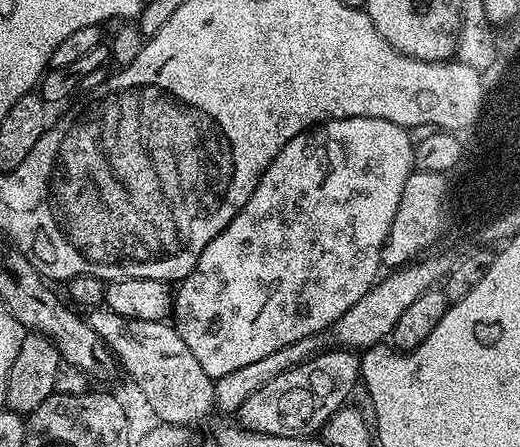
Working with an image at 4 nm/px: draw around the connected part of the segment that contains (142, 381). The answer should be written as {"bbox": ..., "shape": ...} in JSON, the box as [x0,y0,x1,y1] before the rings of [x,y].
{"bbox":[85,306,214,426],"shape":[[[103,306],[90,309],[85,319],[112,349],[120,367],[128,373],[126,374],[128,379],[141,388],[160,423],[193,426],[193,423],[205,419],[211,410],[214,411],[213,378],[207,375],[203,366],[196,361],[174,325],[165,320],[151,321],[123,317]]]}

